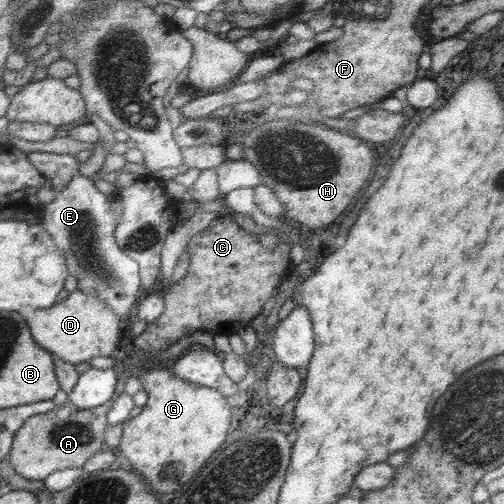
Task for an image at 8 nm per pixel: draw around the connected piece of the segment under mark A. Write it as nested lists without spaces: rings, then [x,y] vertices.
[[[67,400],[47,412],[30,416],[15,431],[5,460],[27,480],[43,480],[56,470],[82,467],[89,456],[104,449],[106,412],[110,406],[111,400],[107,400],[99,406],[80,409]]]

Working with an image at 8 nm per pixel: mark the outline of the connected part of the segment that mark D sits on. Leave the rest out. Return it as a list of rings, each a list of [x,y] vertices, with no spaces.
[[[75,289],[59,304],[53,304],[47,310],[35,310],[35,314],[26,320],[33,340],[47,352],[51,352],[63,362],[79,364],[89,362],[93,356],[112,356],[118,347],[121,328],[125,323],[103,301],[95,300],[95,296],[87,296]]]

